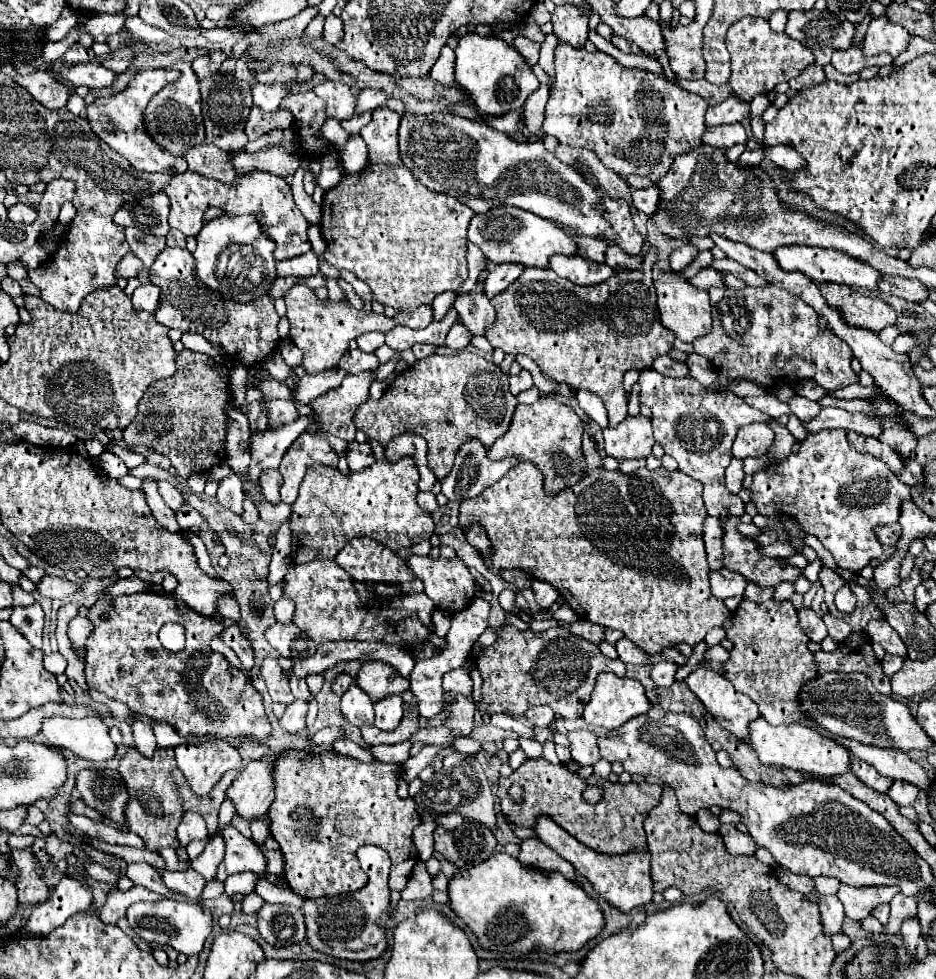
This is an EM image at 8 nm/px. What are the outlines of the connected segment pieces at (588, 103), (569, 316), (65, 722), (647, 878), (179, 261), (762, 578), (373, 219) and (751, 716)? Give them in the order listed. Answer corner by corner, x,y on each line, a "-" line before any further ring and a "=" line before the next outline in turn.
565,43
557,45
555,49
555,73
555,85
545,107
543,131
557,137
559,143
595,151
603,165
613,169
623,179
629,175
647,175
651,181
657,181
669,171
669,165
677,155
689,153
701,145
707,103
699,95
689,93
679,85
669,85
659,75
641,69
627,69
611,55
601,51
589,53
587,49
575,49
=
651,245
639,271
615,273
609,281
605,281
605,285
593,287
573,285
571,281
557,277
557,273
551,269
525,269
517,281
513,281
503,293
491,299
491,305
497,311
497,321
485,337
493,347
503,349
503,353
531,357
539,365
541,373
555,379
557,383
597,393
609,411
611,427
619,425
627,417
627,399
623,391
625,371
651,367
655,357
665,355
673,349
675,335
669,329
661,327
659,309
655,305
655,287
651,279
655,259
657,249
=
47,717
41,725
41,735
51,747
71,751
89,761
107,761
117,749
107,729
99,717
=
539,817
537,825
533,829
537,831
537,837
543,843
547,843
551,849
555,849
563,859
567,859
577,869
577,873
581,873
609,905
617,907
623,913
629,913
637,907
651,903
655,891
651,885
651,875
649,875
651,855
649,855
647,847
637,849
637,851
629,851
623,855
605,855
605,853
593,851
593,849
585,847
583,843
579,843
575,837
571,837
565,829
561,829
549,817
=
167,247
157,255
155,263
149,267
149,279
161,289
159,307
155,309
157,323
183,333
199,333
207,341
225,347
227,355
245,367
259,365
269,353
275,351
279,341
279,315
275,313
273,299
269,295
257,297
251,303
233,303
229,299
221,299
217,291
201,285
193,255
179,247
=
727,517
723,523
723,567
743,575
747,581
759,587
775,587
781,581
795,583
801,577
801,569
783,563
781,559
769,559
759,555
757,543
737,533
739,517
=
369,165
359,173
343,173
339,183
325,193
323,209
321,233
327,241
323,259
335,269
347,269
365,281
373,301
381,305
391,305
397,311
413,311
419,305
431,305
439,293
455,291
459,281
467,279
463,245
467,243
467,227
475,213
445,193
425,189
407,167
385,169
385,165
=
705,667
691,671
685,677
685,683
697,695
697,699
705,705
707,713
713,715
723,729
727,729
737,741
747,741
749,723
759,719
759,709
757,709
757,705
753,701
749,701
749,697
745,697
743,693
737,693
733,689
733,683
725,681
725,677
721,677
721,673
713,673
713,671
705,669

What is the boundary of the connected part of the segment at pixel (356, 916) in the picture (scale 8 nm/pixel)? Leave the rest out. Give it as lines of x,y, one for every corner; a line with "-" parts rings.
361,847
357,857
367,869
369,883
365,889
357,893
345,893
341,897
321,897
321,899
307,899
301,907
307,925
307,943
321,953
349,959
349,961
369,961
379,957
387,949
385,937
385,923
389,921
389,887
387,887
387,869
391,867
389,855
379,847

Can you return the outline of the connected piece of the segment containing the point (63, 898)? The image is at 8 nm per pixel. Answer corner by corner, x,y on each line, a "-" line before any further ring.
63,877
53,895
37,905
29,917
29,923
19,929
21,935
49,935
71,915
85,911
91,905
91,889
73,877

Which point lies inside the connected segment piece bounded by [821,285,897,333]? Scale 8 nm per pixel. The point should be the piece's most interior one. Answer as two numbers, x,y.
857,310

